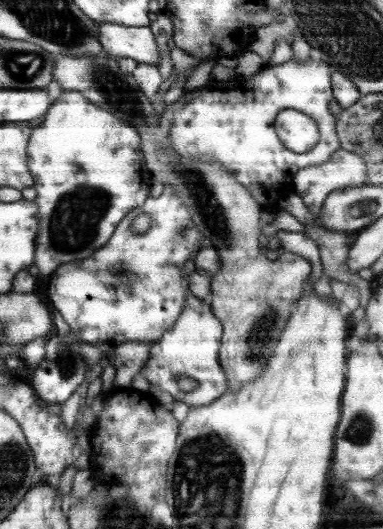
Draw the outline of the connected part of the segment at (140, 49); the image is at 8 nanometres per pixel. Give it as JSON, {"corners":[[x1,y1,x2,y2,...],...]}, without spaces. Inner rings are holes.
{"corners":[[114,22,95,23,105,54,116,59,132,58,138,63,159,66,159,49,149,27,128,27]]}

